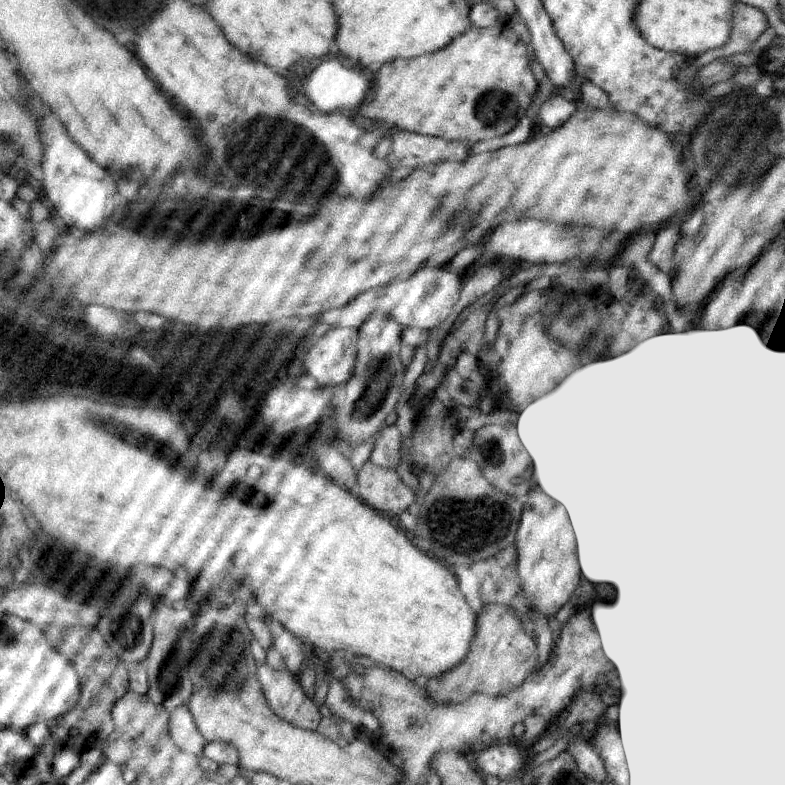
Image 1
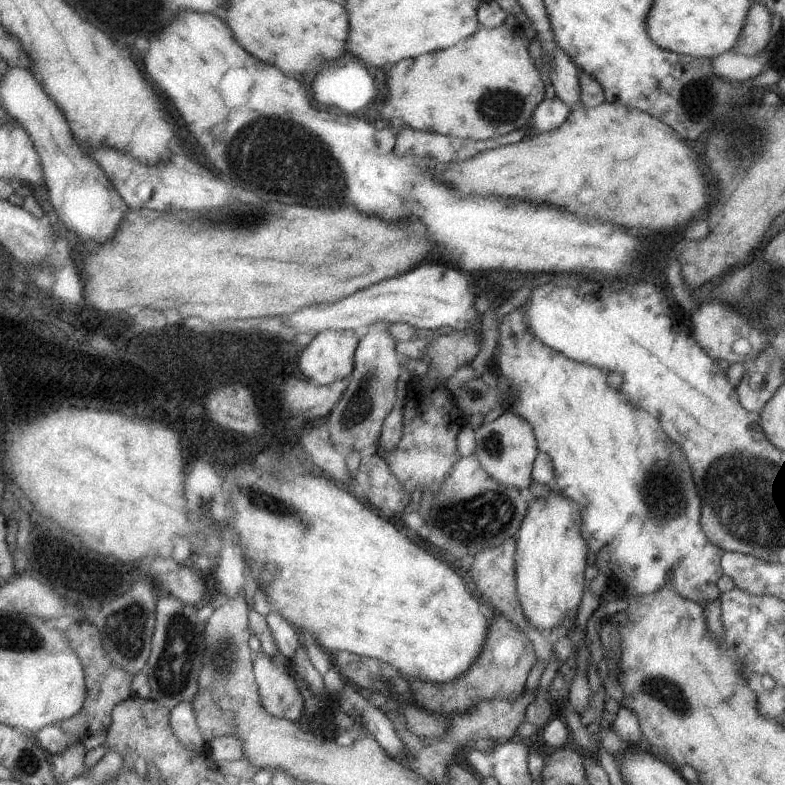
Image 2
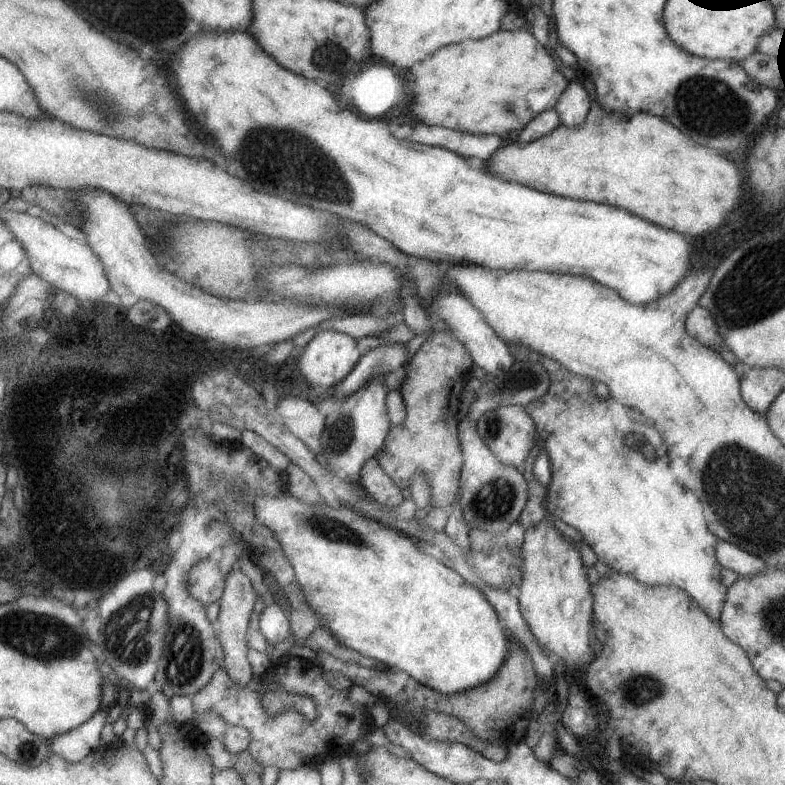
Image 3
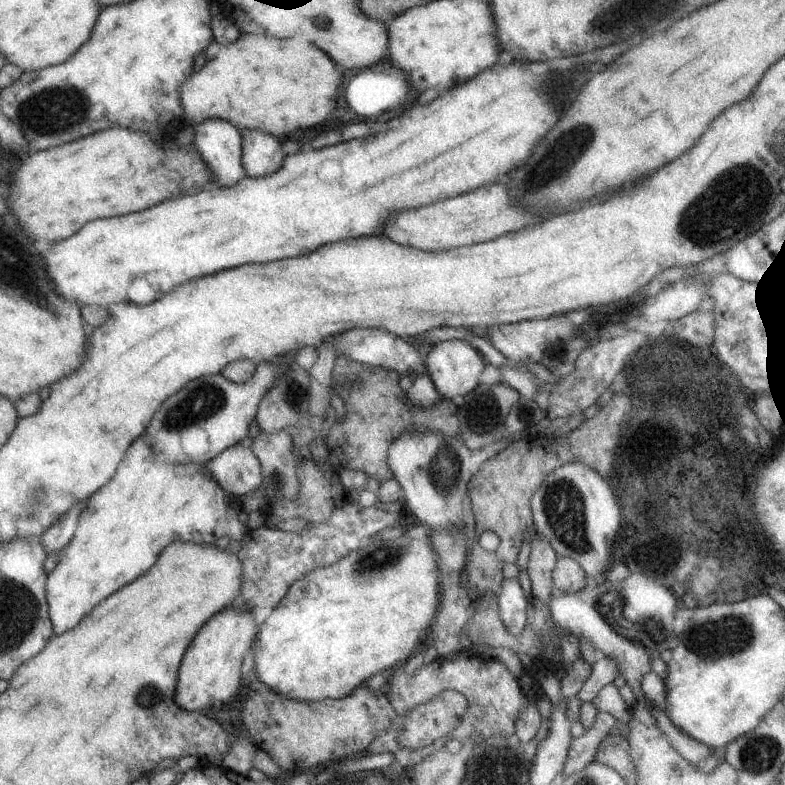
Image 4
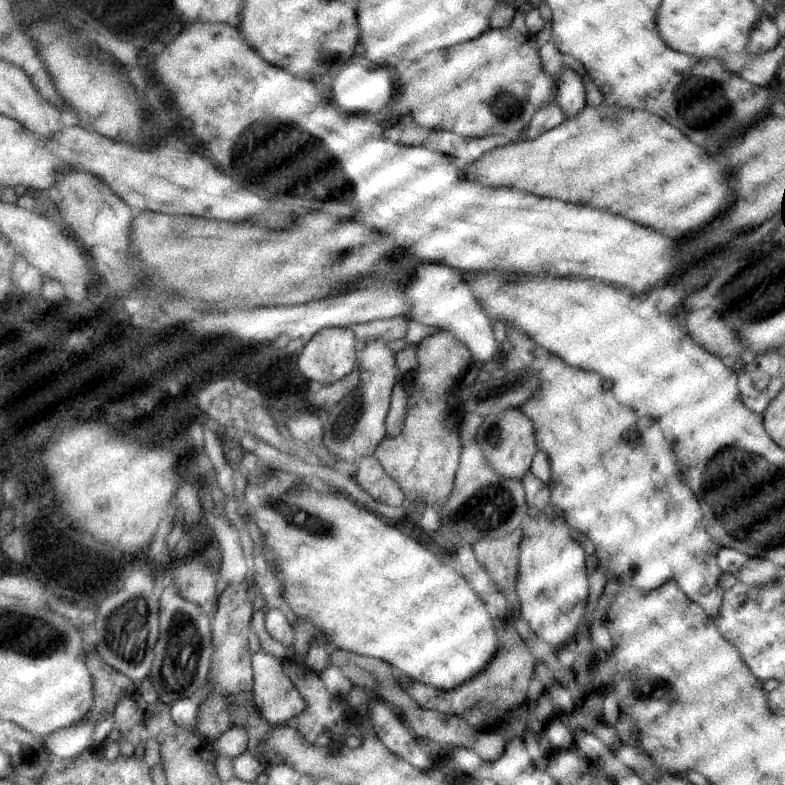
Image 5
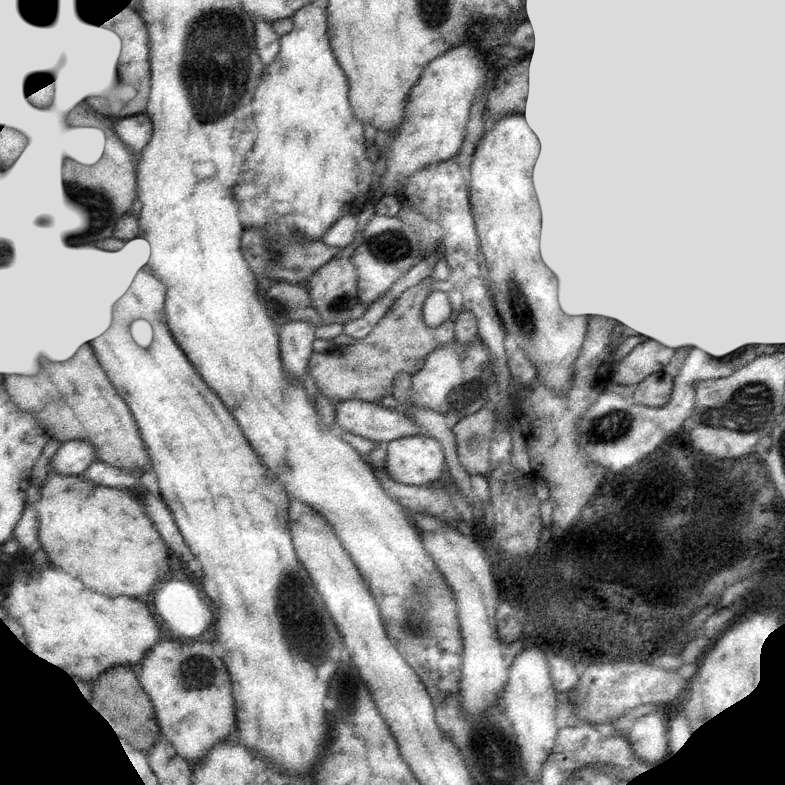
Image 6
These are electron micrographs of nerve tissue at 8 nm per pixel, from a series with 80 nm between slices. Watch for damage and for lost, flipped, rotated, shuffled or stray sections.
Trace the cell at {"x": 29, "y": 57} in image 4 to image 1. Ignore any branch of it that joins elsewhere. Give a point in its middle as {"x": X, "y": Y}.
{"x": 690, "y": 12}

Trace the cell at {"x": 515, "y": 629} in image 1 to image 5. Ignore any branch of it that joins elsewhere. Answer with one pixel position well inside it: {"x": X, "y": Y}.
{"x": 504, "y": 684}

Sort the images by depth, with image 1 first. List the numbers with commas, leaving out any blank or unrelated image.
1, 2, 5, 3, 6, 4

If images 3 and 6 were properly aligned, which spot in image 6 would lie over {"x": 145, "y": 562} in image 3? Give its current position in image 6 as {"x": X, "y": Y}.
{"x": 687, "y": 449}

